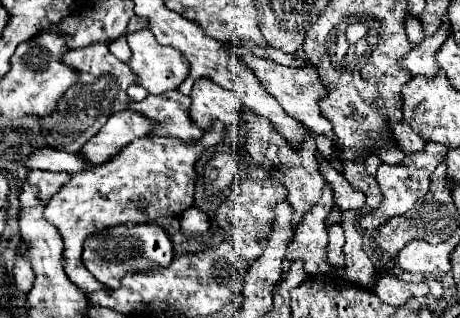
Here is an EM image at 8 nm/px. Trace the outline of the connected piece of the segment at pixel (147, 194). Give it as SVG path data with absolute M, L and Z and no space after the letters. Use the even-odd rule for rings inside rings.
M213 123L213 129L205 131L197 143L185 143L171 137L141 137L125 147L119 155L109 159L109 163L73 175L71 181L53 195L43 215L59 229L65 247L63 269L69 275L71 283L83 291L83 295L91 295L93 291L111 291L99 283L81 263L83 239L91 233L99 233L121 223L145 223L159 217L179 217L193 205L197 177L195 163L201 159L199 155L223 139L225 131L221 123ZM139 209L143 215L139 215Z

